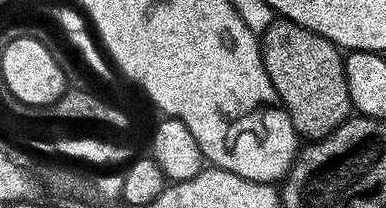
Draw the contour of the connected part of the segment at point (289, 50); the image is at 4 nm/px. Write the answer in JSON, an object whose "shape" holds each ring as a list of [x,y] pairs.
{"shape":[[[276,20],[259,39],[266,76],[270,76],[279,105],[290,116],[297,135],[319,140],[338,129],[353,113],[341,47],[287,20]]]}

